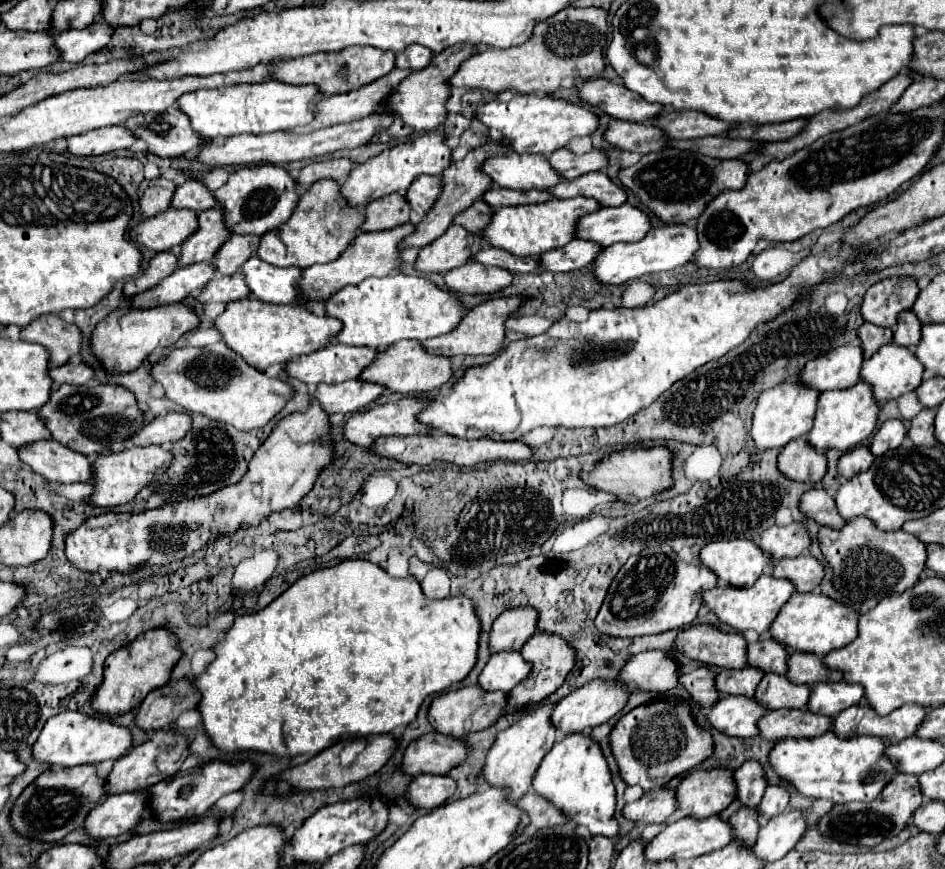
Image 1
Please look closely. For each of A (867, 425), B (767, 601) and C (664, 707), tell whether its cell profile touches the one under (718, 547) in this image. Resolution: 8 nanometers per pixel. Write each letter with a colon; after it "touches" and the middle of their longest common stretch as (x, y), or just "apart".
A: apart
B: touches (746, 586)
C: apart

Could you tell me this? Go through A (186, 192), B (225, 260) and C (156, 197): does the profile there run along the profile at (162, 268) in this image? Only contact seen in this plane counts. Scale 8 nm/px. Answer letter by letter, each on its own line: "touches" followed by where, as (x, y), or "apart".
A: apart
B: apart
C: apart

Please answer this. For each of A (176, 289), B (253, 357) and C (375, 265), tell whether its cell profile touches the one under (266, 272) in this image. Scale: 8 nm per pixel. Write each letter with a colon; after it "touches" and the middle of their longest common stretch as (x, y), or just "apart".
A: apart
B: touches (273, 302)
C: touches (298, 287)

